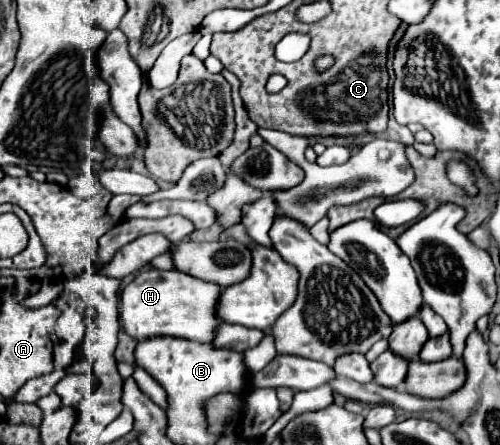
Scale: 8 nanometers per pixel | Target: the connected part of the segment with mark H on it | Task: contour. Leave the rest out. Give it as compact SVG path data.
M148 269L136 275L134 281L124 287L120 301L120 321L124 331L138 341L146 337L170 335L208 343L214 339L214 331L222 325L218 319L220 295L220 285L196 279L178 269Z

